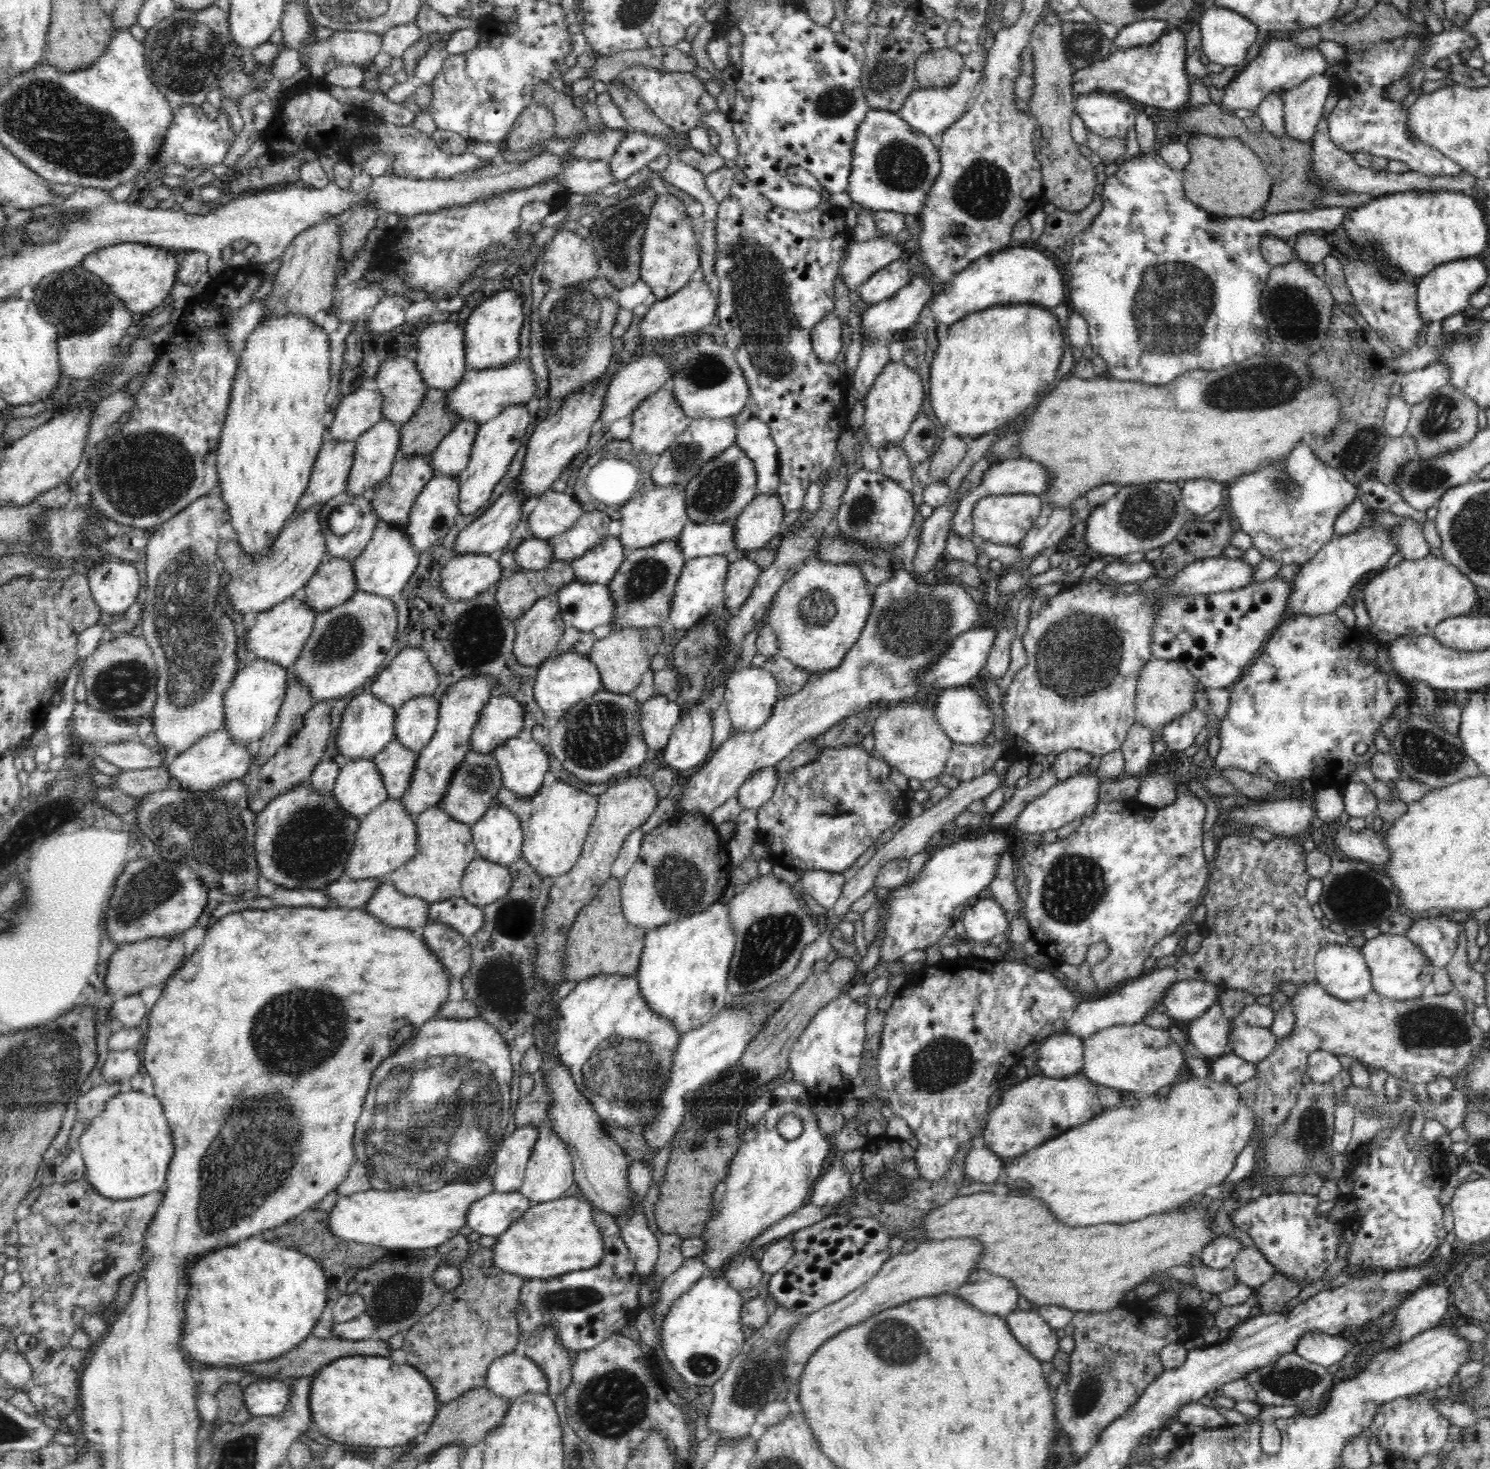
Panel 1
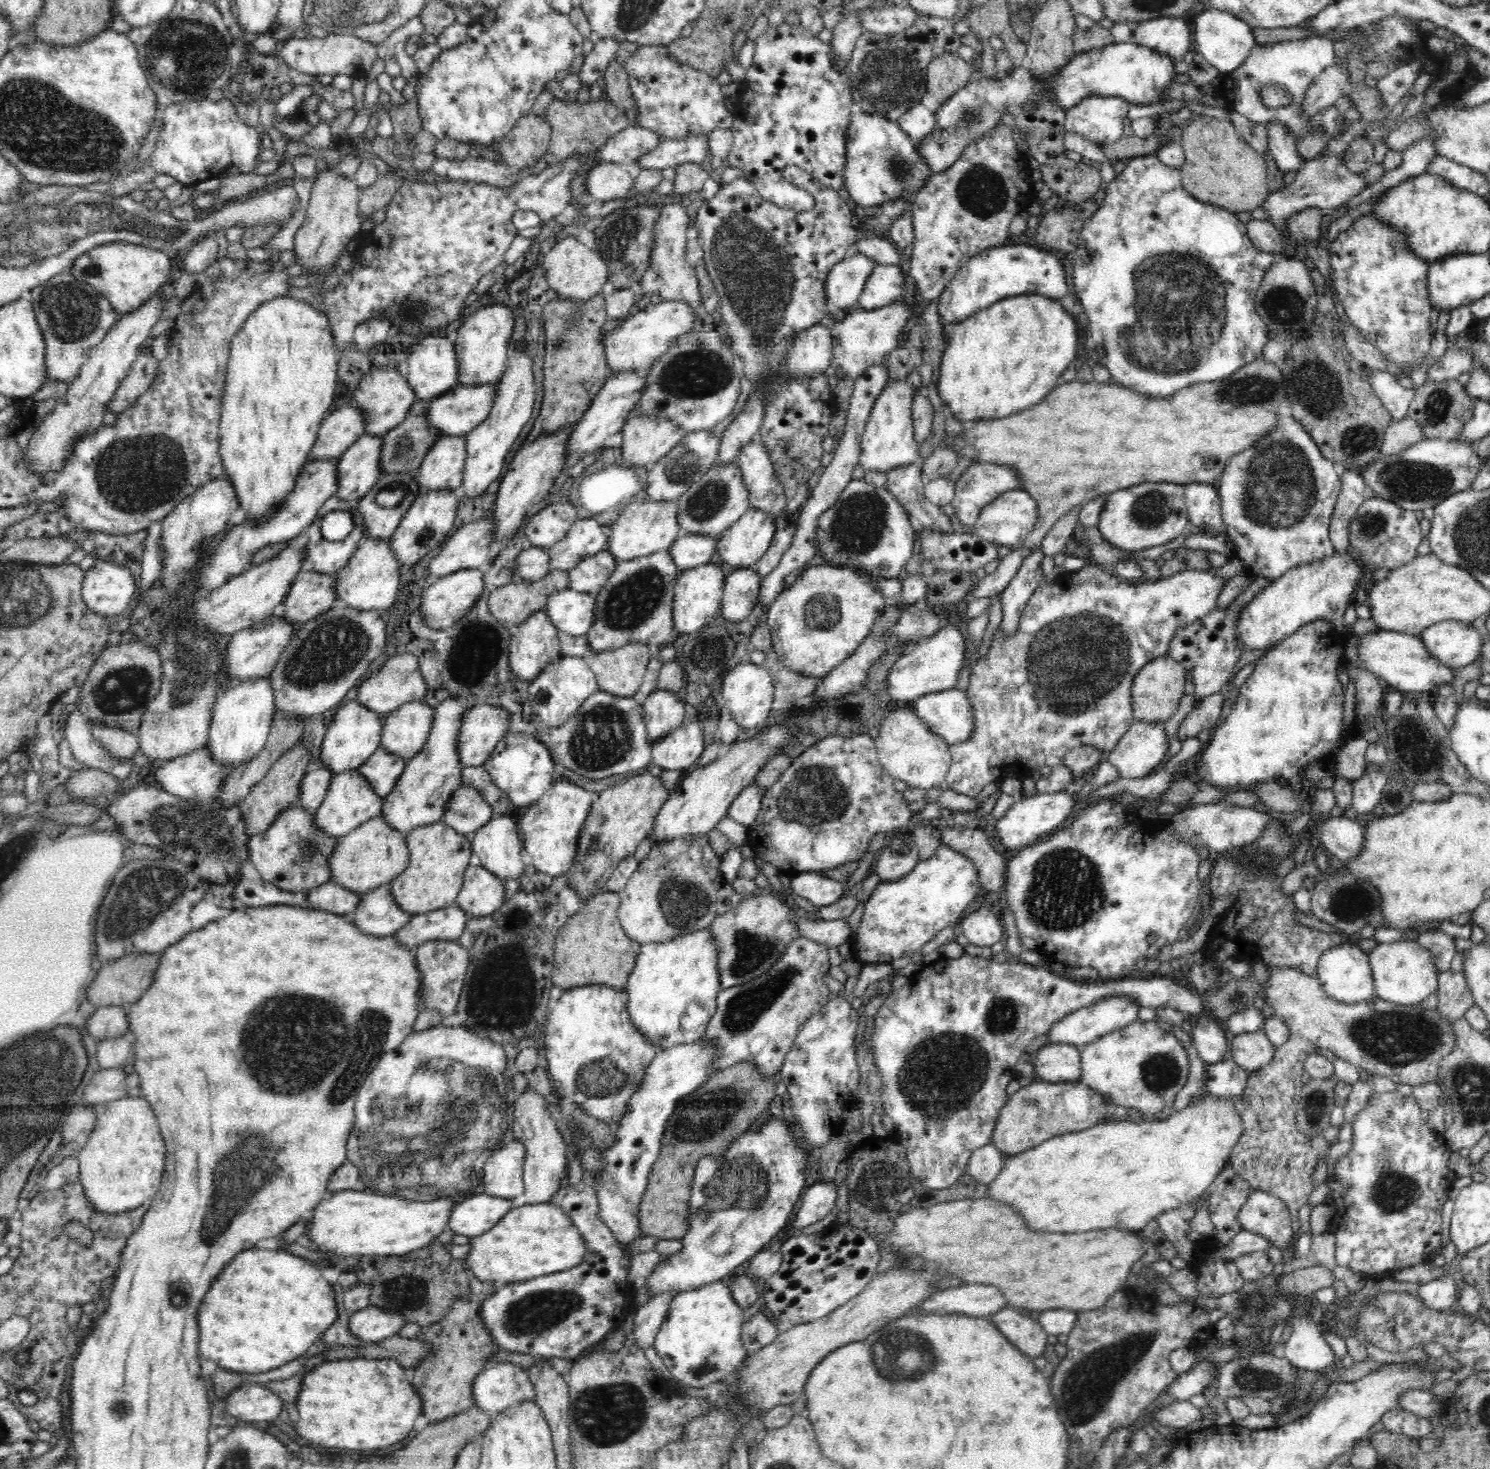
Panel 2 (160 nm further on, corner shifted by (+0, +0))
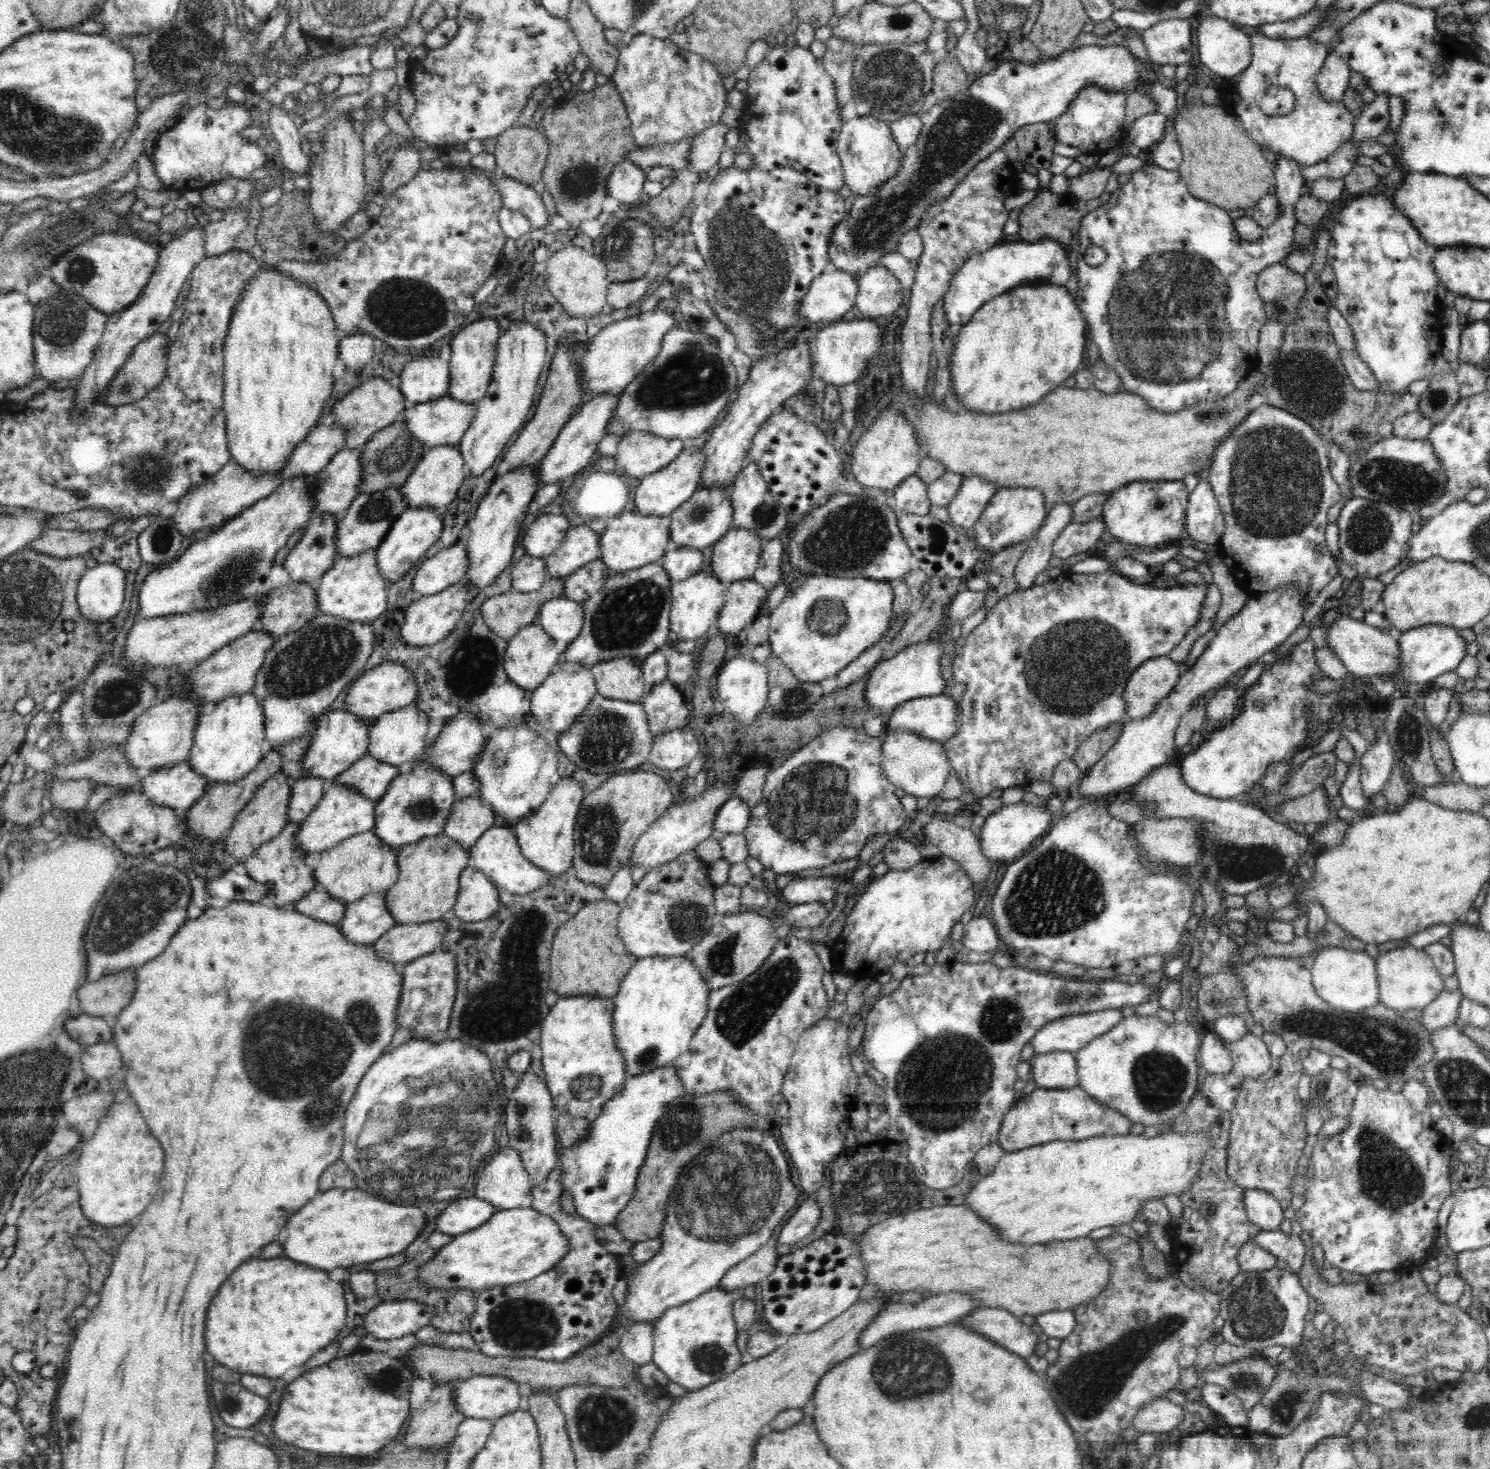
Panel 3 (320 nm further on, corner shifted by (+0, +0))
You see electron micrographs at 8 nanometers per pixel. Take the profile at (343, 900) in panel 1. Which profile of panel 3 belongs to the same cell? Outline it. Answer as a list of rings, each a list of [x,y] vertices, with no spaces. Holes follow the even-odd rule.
[[[314,888],[294,902],[294,911],[328,924],[339,924],[346,910],[346,902],[331,898],[324,888]]]

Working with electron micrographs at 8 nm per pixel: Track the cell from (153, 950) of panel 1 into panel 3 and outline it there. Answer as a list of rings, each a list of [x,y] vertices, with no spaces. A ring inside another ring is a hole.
[[[136,969],[108,974],[96,982],[85,982],[77,990],[80,1013],[112,1021],[130,1004],[136,988]]]

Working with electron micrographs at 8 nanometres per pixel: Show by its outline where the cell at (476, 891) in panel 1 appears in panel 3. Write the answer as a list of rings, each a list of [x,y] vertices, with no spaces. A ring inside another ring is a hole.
[[[467,867],[461,875],[453,912],[466,922],[484,920],[496,913],[500,904],[498,887],[475,867]]]

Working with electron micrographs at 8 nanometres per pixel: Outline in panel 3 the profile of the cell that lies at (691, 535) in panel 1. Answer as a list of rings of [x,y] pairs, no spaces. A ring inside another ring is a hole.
[[[671,546],[663,556],[663,567],[672,581],[682,582],[701,570],[703,558],[701,550]]]

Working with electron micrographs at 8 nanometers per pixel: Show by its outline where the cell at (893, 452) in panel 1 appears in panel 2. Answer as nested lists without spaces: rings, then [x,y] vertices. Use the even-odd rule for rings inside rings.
[[[920,461],[893,469],[886,474],[887,488],[900,503],[902,510],[909,514],[917,526],[956,533],[950,521],[951,516],[946,515],[942,507],[931,503],[925,497],[922,472]]]

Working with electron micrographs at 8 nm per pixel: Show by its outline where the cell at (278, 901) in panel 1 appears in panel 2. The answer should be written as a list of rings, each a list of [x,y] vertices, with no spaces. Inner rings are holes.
[[[242,878],[236,884],[233,892],[233,900],[239,900],[249,907],[261,907],[270,905],[290,905],[296,896],[294,892],[280,890],[272,883],[258,880],[246,880]]]

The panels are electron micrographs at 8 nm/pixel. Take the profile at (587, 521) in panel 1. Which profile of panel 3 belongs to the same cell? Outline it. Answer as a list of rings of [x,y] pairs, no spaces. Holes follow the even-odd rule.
[[[588,523],[571,527],[553,553],[545,556],[548,578],[565,578],[601,556],[598,533]]]

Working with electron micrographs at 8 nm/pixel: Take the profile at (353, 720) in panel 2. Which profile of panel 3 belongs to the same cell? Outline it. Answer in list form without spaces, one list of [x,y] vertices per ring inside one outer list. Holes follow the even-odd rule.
[[[327,709],[317,720],[317,728],[309,742],[306,753],[302,759],[300,774],[304,776],[317,776],[328,782],[350,768],[356,760],[368,755],[369,730],[364,724],[364,718],[356,716],[346,709]]]

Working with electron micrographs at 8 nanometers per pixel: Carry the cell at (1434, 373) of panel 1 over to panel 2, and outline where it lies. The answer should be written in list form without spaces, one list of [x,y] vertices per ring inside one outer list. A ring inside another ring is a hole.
[[[1451,348],[1446,351],[1446,354],[1440,361],[1434,364],[1428,371],[1428,379],[1434,382],[1440,382],[1450,379],[1456,379],[1459,375],[1471,372],[1474,368],[1473,355],[1467,350],[1456,350]]]

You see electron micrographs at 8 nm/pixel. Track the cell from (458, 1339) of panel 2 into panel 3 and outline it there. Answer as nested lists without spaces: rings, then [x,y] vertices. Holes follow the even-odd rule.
[[[457,1382],[440,1384],[431,1392],[427,1401],[419,1409],[412,1411],[412,1418],[409,1418],[408,1433],[404,1436],[404,1448],[423,1448],[423,1450],[438,1450],[448,1446],[457,1436],[458,1426],[466,1419],[463,1412],[457,1410],[453,1392]]]

